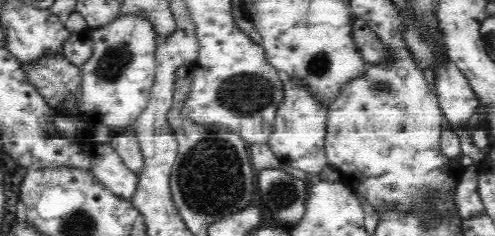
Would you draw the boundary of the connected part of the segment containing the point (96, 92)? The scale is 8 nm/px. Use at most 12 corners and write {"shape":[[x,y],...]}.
{"shape":[[142,17],[93,29],[83,110],[130,126],[147,107],[156,33]]}

